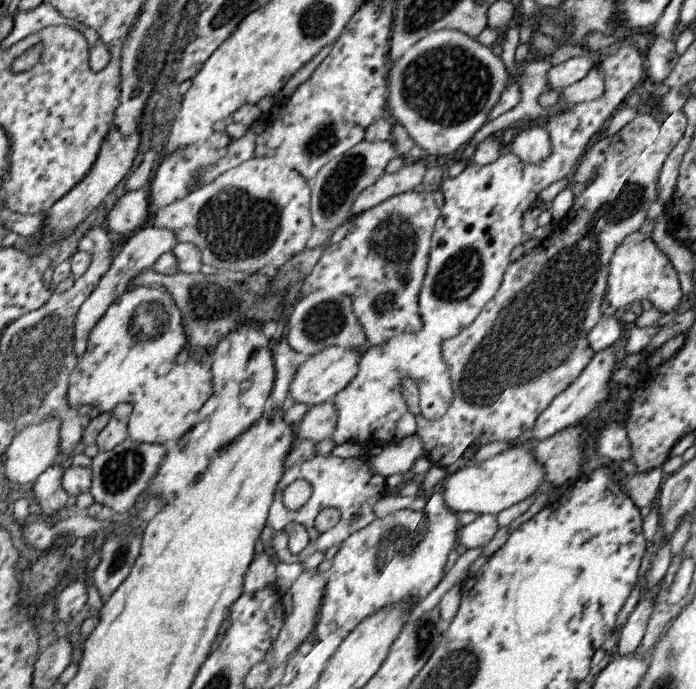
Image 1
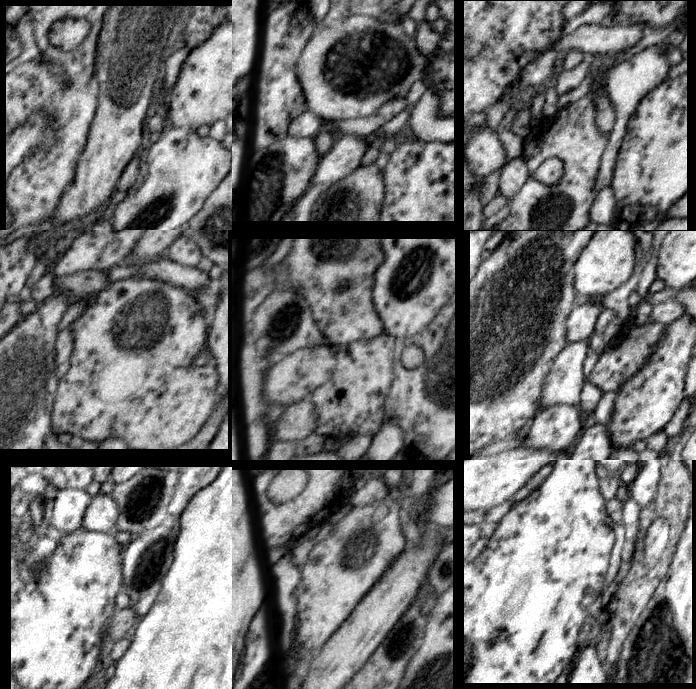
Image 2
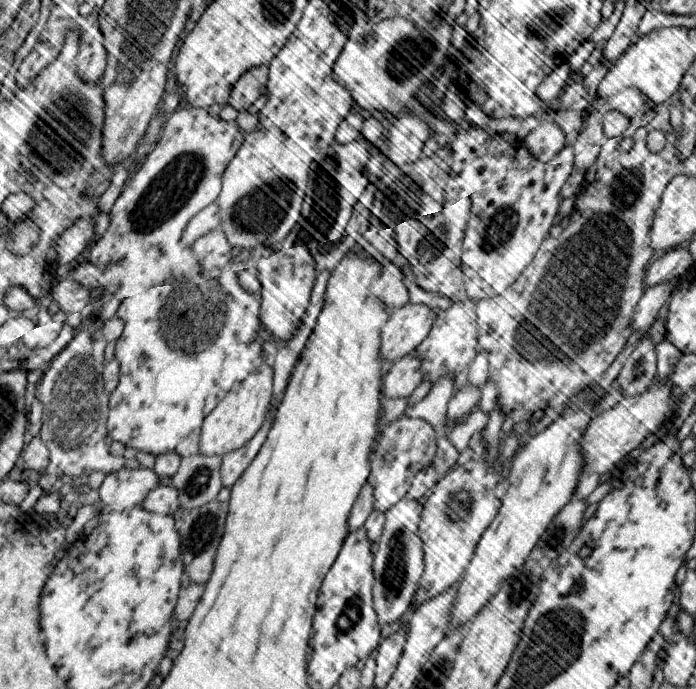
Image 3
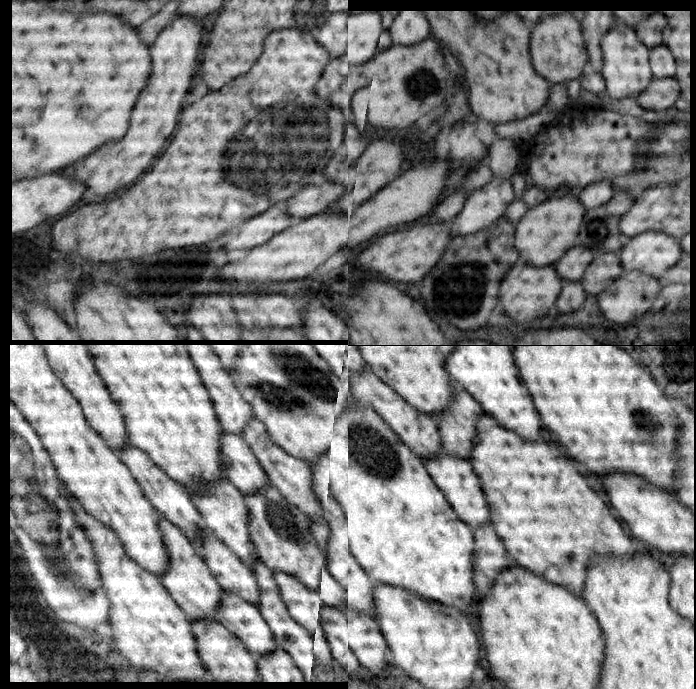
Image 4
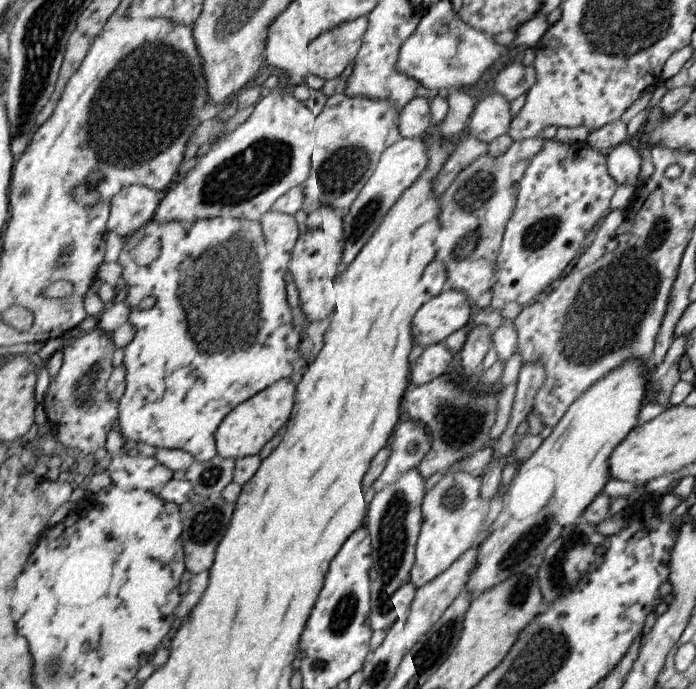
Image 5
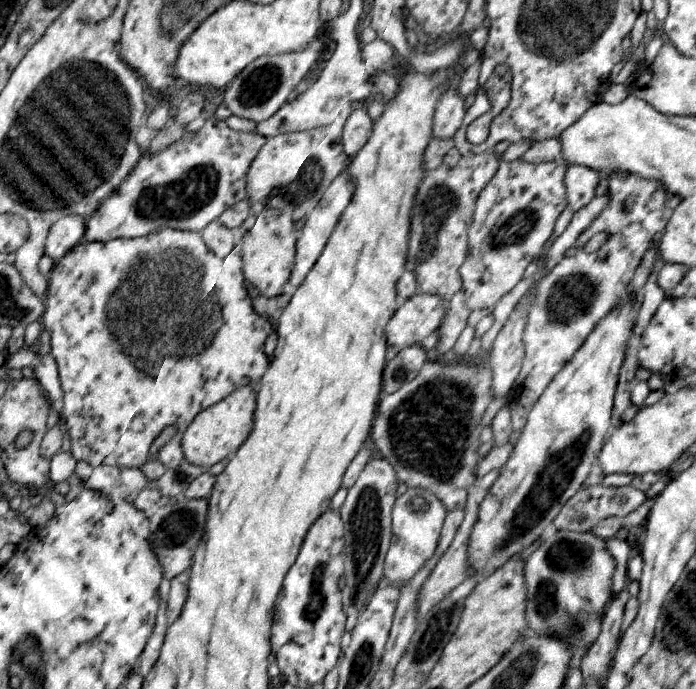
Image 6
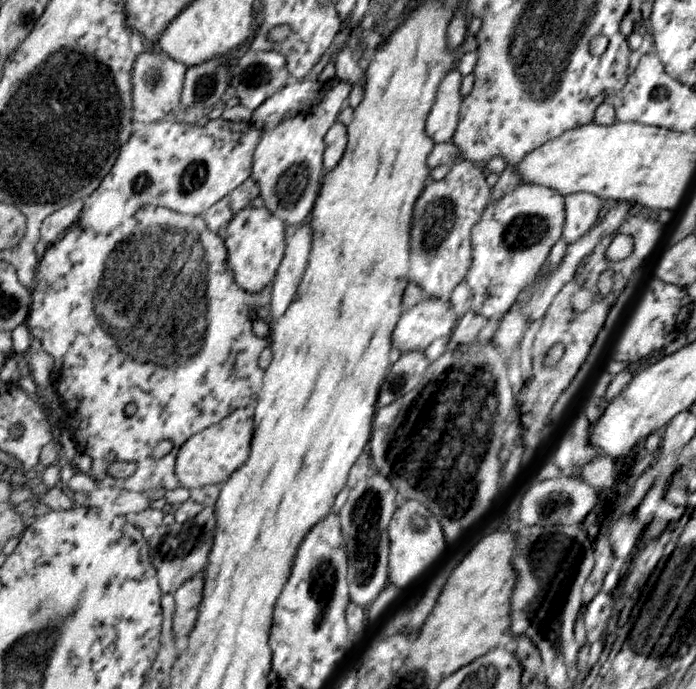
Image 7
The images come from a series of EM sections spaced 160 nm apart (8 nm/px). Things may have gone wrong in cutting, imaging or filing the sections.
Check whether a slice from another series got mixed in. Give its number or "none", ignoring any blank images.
4

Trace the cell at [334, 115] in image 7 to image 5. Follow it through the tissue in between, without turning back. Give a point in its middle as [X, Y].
[345, 144]

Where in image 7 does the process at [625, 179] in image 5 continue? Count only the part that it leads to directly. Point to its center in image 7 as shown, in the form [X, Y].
[581, 212]

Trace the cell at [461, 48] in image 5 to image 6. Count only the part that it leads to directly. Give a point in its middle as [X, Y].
[333, 99]

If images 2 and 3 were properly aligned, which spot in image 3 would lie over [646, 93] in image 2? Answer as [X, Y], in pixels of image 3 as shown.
[684, 65]

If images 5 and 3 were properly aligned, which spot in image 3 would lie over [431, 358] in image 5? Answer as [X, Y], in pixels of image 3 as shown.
[419, 355]

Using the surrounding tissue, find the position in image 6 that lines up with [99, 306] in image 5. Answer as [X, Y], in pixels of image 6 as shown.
[34, 346]

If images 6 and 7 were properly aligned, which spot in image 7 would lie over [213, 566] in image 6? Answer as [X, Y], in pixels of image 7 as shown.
[204, 588]

